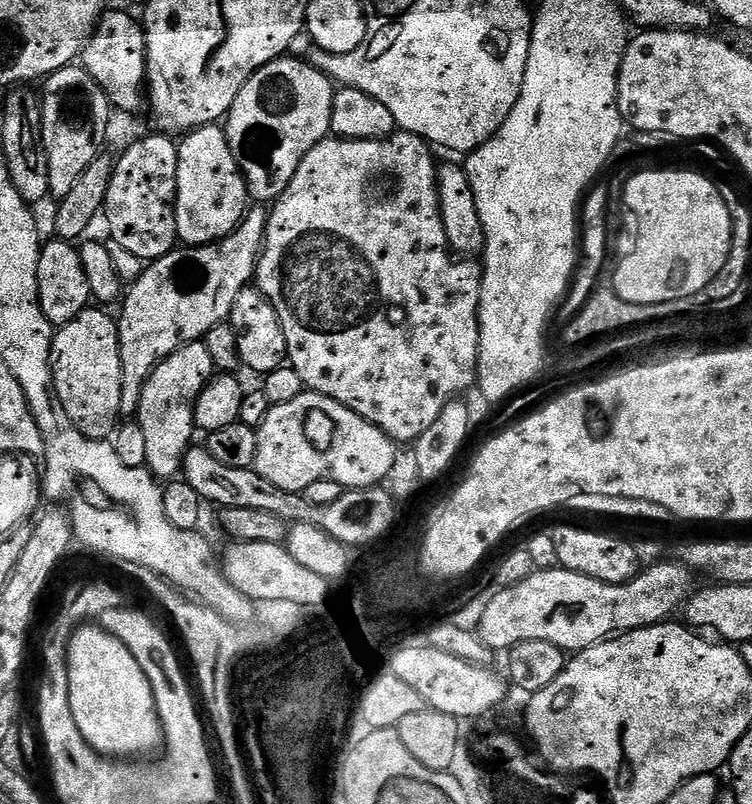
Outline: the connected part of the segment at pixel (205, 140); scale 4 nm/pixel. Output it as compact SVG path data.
M219 123L207 124L187 133L178 144L176 235L179 243L195 246L226 238L240 225L249 207L248 184L240 173L223 127Z

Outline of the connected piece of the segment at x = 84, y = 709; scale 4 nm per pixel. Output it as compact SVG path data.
M81 626L75 629L72 640L68 643L68 672L69 672L69 702L74 721L77 722L82 737L89 743L95 752L100 753L104 758L126 758L122 756L140 756L143 752L152 752L162 744L162 725L160 714L157 711L158 696L153 691L152 684L144 673L144 666L140 665L134 658L134 654L123 645L118 638L112 636L106 629L99 626Z

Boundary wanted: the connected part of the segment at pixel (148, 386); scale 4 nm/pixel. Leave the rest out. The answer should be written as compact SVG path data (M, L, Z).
M202 342L182 346L174 354L170 354L159 364L144 382L144 389L140 395L140 411L138 423L142 426L146 437L146 467L153 476L161 481L168 482L181 475L184 466L184 456L189 448L193 447L192 435L197 435L194 406L198 394L208 384L214 375L210 350Z

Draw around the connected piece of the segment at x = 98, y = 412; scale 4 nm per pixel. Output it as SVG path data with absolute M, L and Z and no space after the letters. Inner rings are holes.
M89 306L69 324L59 325L52 337L52 386L70 414L70 422L91 440L108 440L122 417L122 354L120 329L100 306Z

